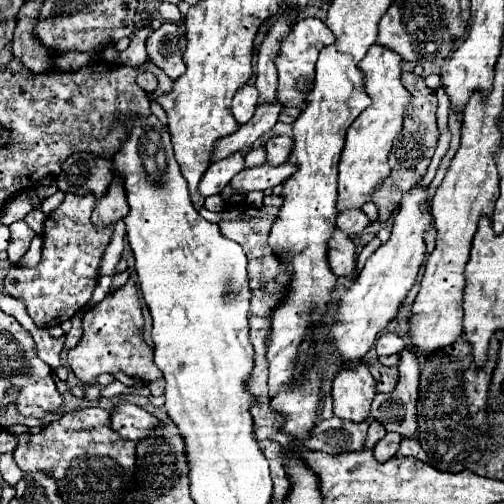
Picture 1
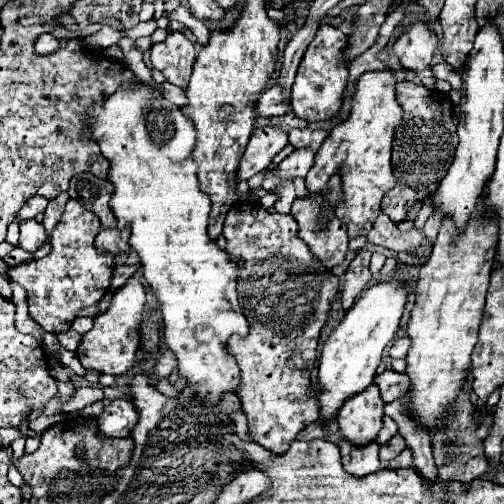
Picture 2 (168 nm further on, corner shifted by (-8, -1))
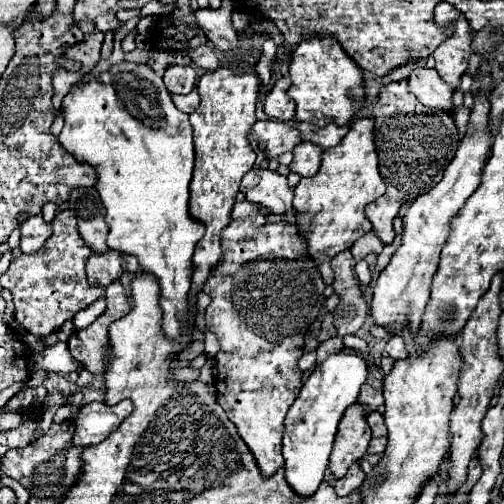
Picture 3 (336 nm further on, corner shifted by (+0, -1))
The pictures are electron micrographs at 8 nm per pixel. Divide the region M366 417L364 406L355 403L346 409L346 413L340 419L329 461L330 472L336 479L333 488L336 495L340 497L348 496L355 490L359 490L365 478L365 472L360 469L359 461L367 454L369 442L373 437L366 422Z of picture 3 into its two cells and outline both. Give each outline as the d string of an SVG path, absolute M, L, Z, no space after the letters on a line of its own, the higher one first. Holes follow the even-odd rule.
M355 403L340 419L329 461L329 469L335 479L343 478L352 464L367 454L373 436L366 417L364 406Z
M359 462L352 464L351 468L348 469L348 473L343 478L336 479L334 482L334 491L336 495L340 497L348 496L348 494L359 490L360 485L365 478L365 472L360 469Z

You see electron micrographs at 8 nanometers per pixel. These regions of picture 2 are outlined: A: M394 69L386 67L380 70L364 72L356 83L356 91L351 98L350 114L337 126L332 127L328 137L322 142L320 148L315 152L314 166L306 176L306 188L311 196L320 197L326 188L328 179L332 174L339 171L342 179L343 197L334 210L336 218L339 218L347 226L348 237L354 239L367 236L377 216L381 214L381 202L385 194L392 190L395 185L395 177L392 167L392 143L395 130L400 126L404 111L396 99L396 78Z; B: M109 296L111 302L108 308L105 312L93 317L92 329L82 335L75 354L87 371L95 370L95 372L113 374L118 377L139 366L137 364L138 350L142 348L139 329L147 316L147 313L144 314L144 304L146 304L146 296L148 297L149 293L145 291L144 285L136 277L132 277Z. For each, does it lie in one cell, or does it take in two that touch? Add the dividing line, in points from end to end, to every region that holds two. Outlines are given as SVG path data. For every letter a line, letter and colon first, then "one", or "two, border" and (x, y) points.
A: one
B: one

